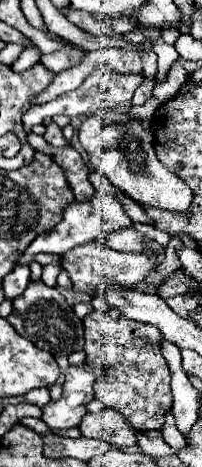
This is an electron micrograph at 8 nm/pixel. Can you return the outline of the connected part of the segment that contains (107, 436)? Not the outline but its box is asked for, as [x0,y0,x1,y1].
[80,409,136,449]

